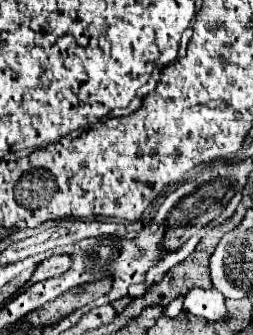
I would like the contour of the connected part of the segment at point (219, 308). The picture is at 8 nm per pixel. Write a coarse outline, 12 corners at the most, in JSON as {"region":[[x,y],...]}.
{"region":[[191,289],[183,309],[223,319],[225,297],[217,289]]}

